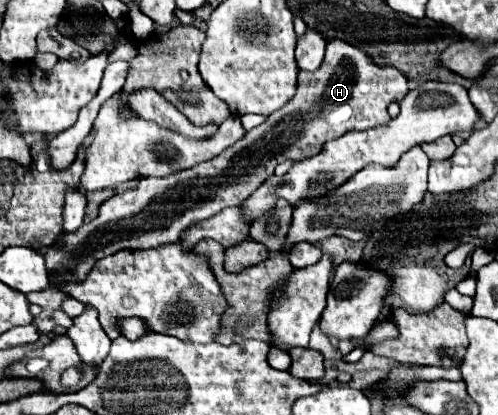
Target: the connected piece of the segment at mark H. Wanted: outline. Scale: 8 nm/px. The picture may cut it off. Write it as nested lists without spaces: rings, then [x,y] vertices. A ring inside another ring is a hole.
[[[333,39],[327,43],[325,59],[317,71],[299,71],[295,97],[287,105],[283,105],[283,109],[271,113],[259,127],[251,129],[243,139],[227,147],[215,159],[207,163],[199,163],[191,169],[173,173],[169,177],[143,177],[135,189],[127,189],[123,193],[115,193],[113,197],[109,197],[99,207],[99,215],[91,223],[85,223],[75,233],[59,235],[63,243],[59,245],[59,239],[57,239],[57,245],[45,251],[47,271],[57,273],[61,277],[59,279],[61,283],[75,283],[75,281],[83,281],[87,273],[91,271],[91,267],[107,255],[113,255],[123,249],[149,249],[149,247],[159,247],[163,243],[175,243],[179,241],[181,233],[187,227],[191,227],[191,223],[205,221],[217,215],[225,207],[241,205],[265,179],[273,175],[273,169],[279,163],[287,159],[301,161],[301,159],[313,157],[321,151],[323,143],[337,139],[351,129],[363,131],[375,125],[389,123],[391,117],[387,113],[387,105],[393,101],[401,101],[407,95],[407,91],[409,91],[407,79],[401,71],[397,71],[395,67],[379,67],[357,47],[345,41]]]

